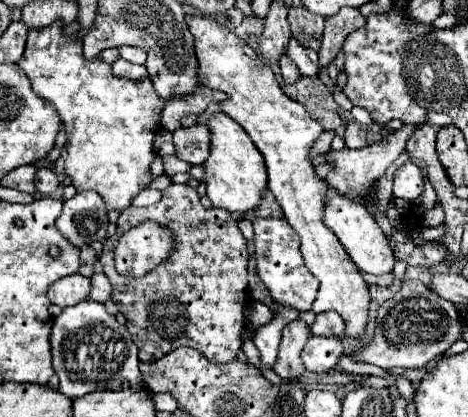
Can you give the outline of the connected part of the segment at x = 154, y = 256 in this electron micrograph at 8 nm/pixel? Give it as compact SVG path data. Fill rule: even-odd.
M146 221L120 235L114 249L116 271L124 277L144 277L174 251L174 235L168 227Z

